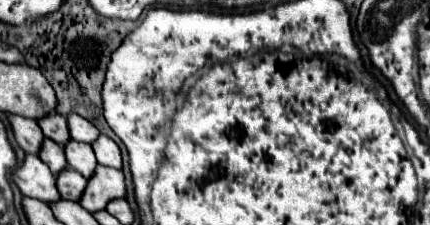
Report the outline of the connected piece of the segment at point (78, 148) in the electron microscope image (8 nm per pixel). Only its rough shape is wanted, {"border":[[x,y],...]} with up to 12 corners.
{"border":[[69,139],[65,157],[69,167],[85,179],[97,165],[91,145]]}

